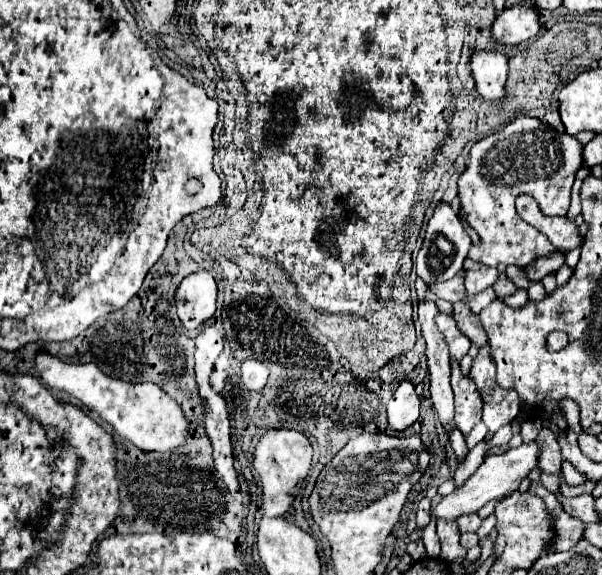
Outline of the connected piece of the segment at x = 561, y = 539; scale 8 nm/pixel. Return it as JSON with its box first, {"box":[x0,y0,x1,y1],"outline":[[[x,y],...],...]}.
{"box":[529,482,585,552],"outline":[[[533,482],[529,492],[537,494],[539,498],[545,500],[547,504],[547,510],[555,516],[555,540],[551,544],[551,550],[555,552],[561,552],[561,550],[571,550],[577,546],[577,542],[583,538],[583,532],[585,532],[585,524],[579,522],[577,518],[571,518],[563,512],[561,504],[557,502],[557,498],[545,490],[545,486],[541,482]]]}

